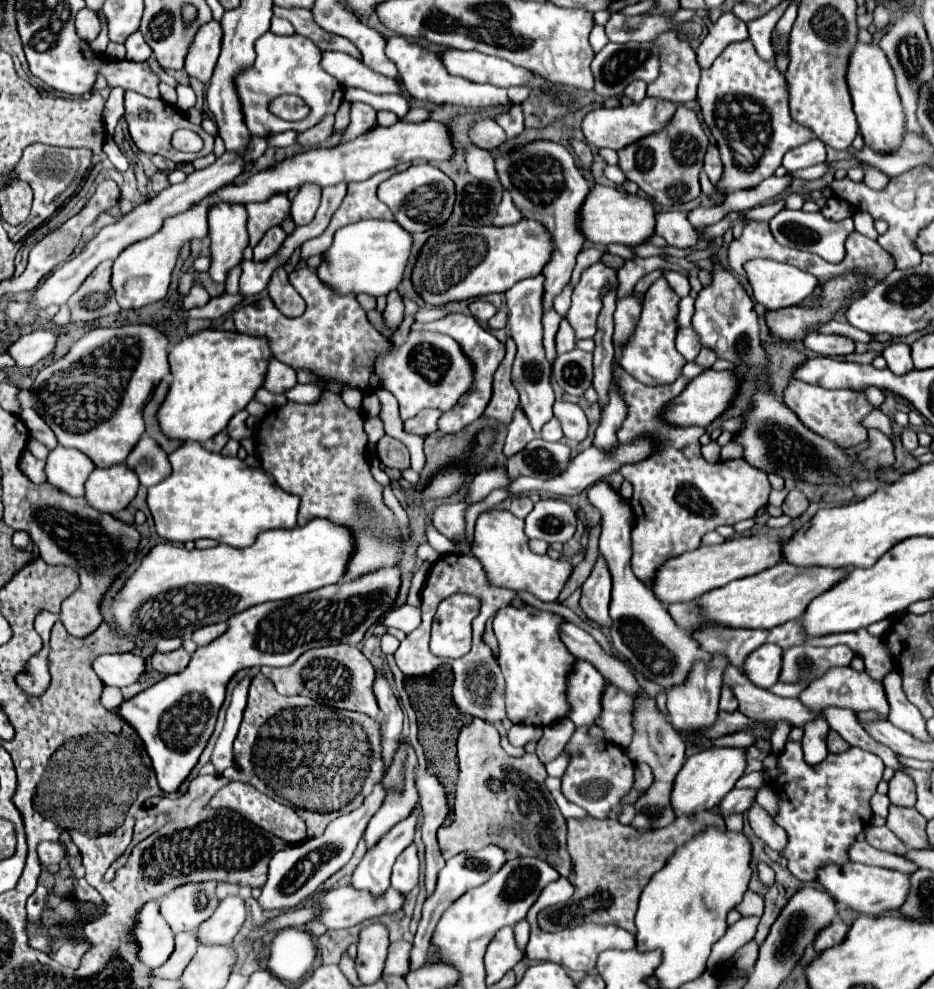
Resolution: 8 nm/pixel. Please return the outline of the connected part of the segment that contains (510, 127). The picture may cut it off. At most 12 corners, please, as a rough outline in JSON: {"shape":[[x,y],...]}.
{"shape":[[521,104],[495,116],[495,122],[515,138],[524,130]]}

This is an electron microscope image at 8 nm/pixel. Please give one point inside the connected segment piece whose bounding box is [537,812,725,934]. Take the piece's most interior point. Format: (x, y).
(612, 863)

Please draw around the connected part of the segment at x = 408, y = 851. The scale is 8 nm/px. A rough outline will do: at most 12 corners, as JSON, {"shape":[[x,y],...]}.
{"shape":[[415,844],[393,866],[391,886],[407,896],[417,886]]}

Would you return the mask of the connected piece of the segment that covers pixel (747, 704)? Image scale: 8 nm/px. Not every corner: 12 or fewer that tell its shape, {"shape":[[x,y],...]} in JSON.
{"shape":[[733,664],[723,686],[749,718],[803,726],[815,718],[797,698],[753,686]]}

